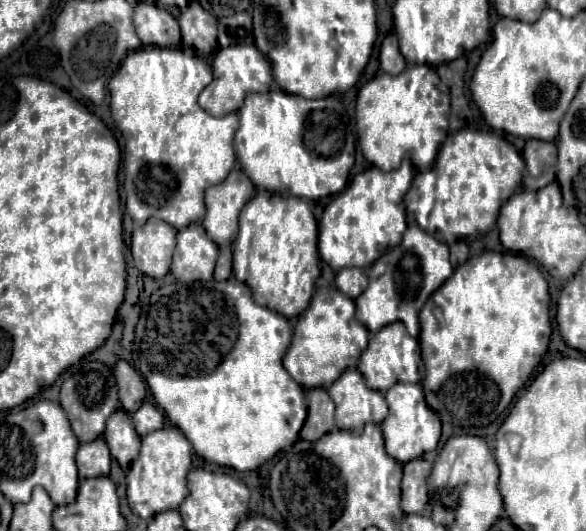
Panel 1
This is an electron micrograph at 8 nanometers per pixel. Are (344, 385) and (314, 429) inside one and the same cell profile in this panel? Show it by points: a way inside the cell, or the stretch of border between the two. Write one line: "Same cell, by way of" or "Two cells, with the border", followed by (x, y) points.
Two cells, with the border (328, 389), (329, 396), (331, 397), (331, 400), (335, 403), (336, 406), (334, 411), (334, 421), (336, 422), (336, 427)

